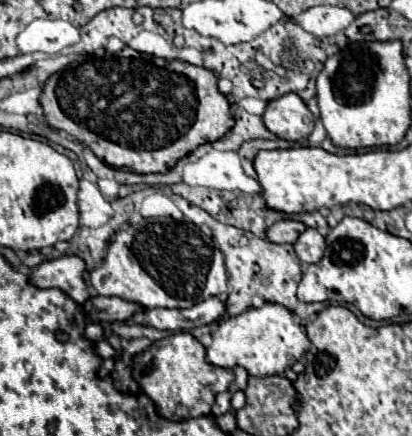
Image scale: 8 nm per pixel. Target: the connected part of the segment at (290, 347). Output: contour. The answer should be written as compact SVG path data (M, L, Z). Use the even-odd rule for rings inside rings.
M267 303L261 309L249 309L237 317L223 319L213 333L213 343L207 349L207 361L225 369L241 365L249 375L267 377L285 373L309 351L309 347L311 343L301 325L295 323L293 313L279 303Z

